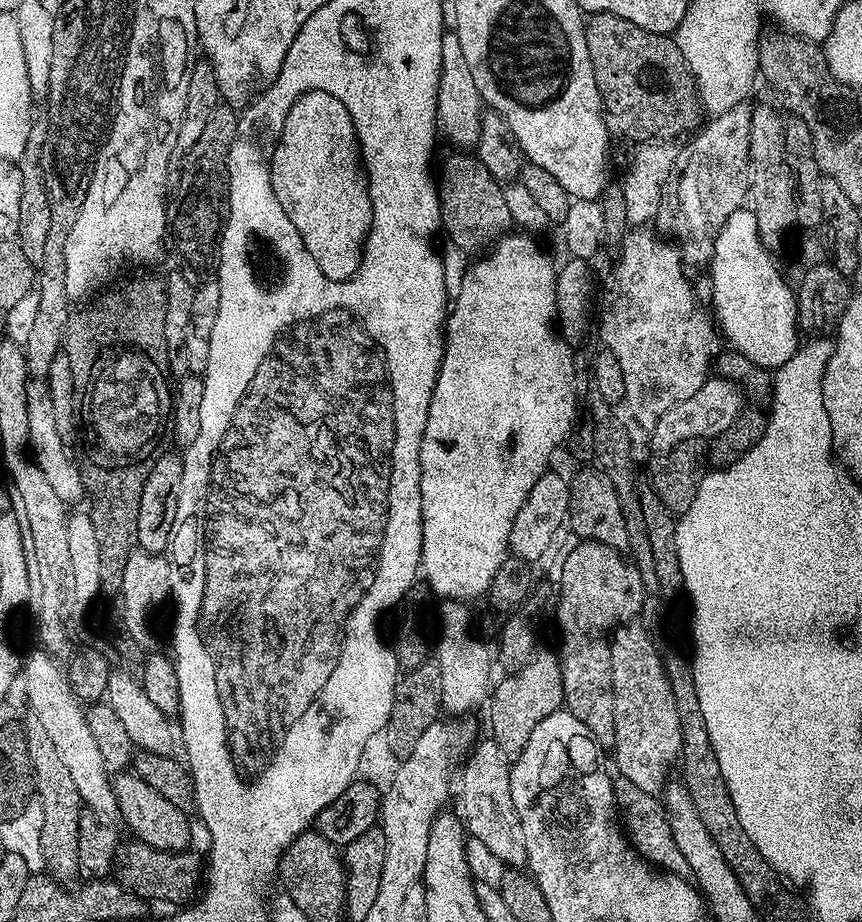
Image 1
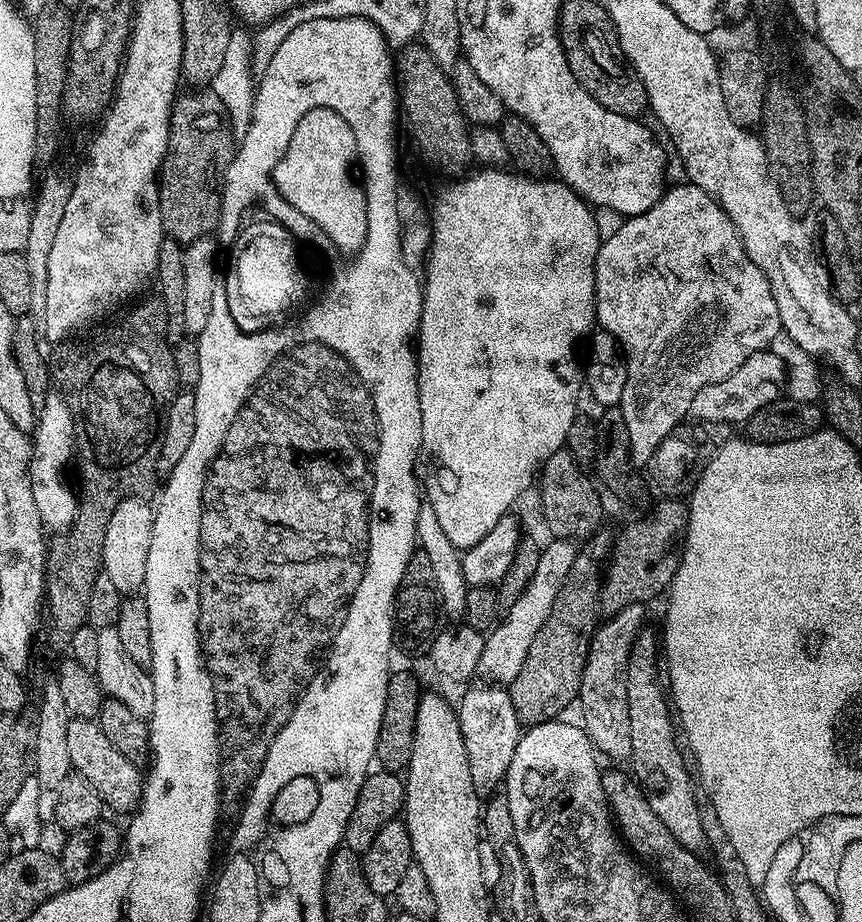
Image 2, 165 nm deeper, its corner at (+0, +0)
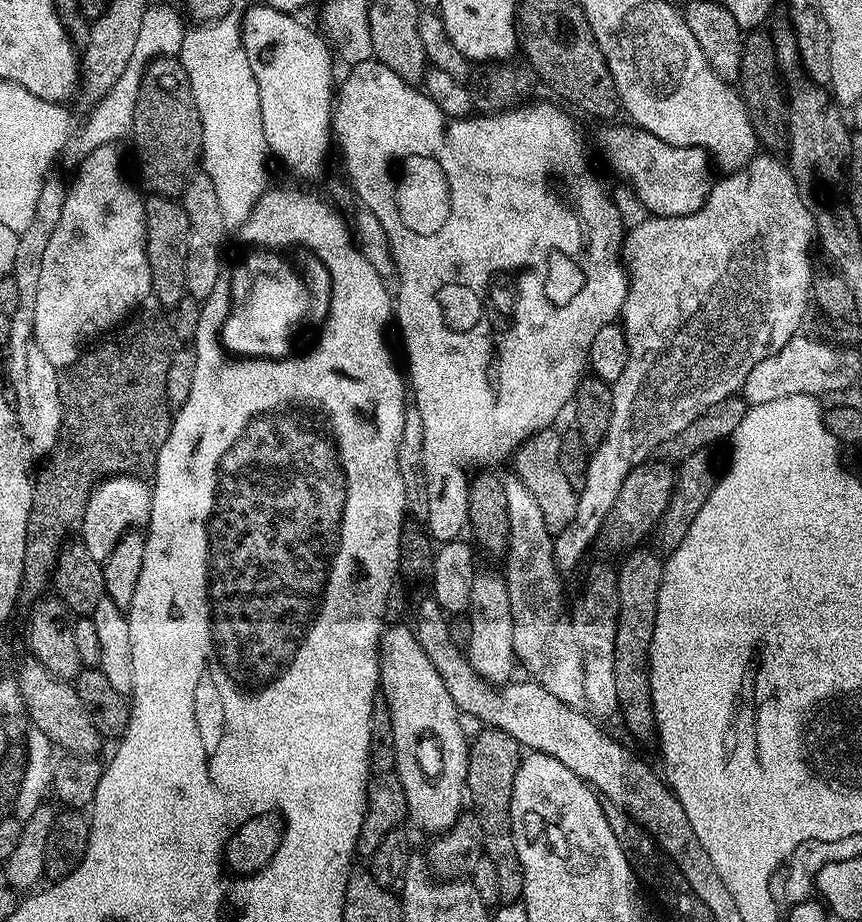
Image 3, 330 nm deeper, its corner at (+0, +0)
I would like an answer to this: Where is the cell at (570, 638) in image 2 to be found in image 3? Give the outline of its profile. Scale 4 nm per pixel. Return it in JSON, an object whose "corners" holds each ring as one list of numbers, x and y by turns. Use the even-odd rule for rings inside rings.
{"corners":[[659,458,649,459,634,470,630,470,626,482,622,482,622,490,618,490,618,498,614,498,614,506,606,518,604,527,600,530,599,543,601,545,604,543,612,552,623,553,625,550,635,549,643,541,640,539,651,528,653,531,659,525,672,497,676,477,673,465]]}

